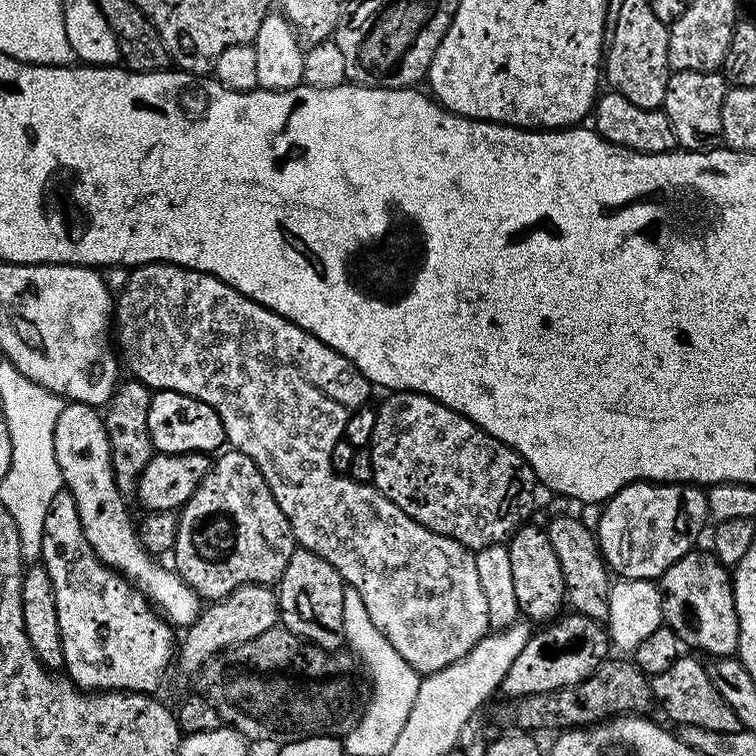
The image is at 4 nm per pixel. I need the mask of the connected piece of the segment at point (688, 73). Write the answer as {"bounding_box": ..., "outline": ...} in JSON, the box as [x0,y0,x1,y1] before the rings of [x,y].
{"bounding_box":[662,70,729,150],"outline":[[[686,70],[672,72],[668,77],[666,98],[662,111],[674,126],[677,145],[684,150],[704,150],[720,140],[722,130],[722,102],[729,90],[729,83],[720,72]]]}

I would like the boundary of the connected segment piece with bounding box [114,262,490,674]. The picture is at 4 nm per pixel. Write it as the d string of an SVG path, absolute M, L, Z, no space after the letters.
M157 262L155 264L142 264L133 267L128 272L128 281L124 287L119 289L118 295L114 300L114 344L118 349L119 359L129 368L131 375L135 379L143 382L147 388L153 390L167 390L186 394L198 398L202 402L209 404L222 418L224 427L224 439L235 451L246 454L258 466L262 478L266 478L266 486L270 486L270 494L274 494L274 502L278 502L278 510L286 514L286 518L292 527L292 536L296 539L297 545L314 554L318 558L326 558L334 570L344 580L347 587L358 590L358 595L362 597L362 602L366 605L366 611L370 614L370 622L386 634L390 646L410 662L414 671L427 674L437 672L454 662L458 662L478 642L483 636L489 635L490 629L486 618L486 597L482 595L482 585L478 582L478 570L474 566L475 555L469 549L463 548L458 542L446 538L442 534L434 534L426 530L410 514L398 510L390 498L386 498L372 484L360 484L347 474L335 472L332 468L332 451L344 434L344 427L354 410L358 410L363 404L369 403L368 391L370 385L368 379L358 371L358 369L345 358L338 354L326 342L322 342L312 332L302 330L297 324L291 324L286 318L282 318L277 312L271 312L266 306L254 302L249 296L243 296L238 290L234 290L226 282L222 282L218 277L211 276L205 272L194 272L190 268L183 268L177 264L165 264Z

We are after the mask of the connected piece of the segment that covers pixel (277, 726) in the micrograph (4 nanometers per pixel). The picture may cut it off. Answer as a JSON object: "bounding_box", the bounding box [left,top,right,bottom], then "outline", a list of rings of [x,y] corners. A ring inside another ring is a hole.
{"bounding_box":[198,626,370,746],"outline":[[[283,626],[271,628],[258,634],[258,638],[250,638],[224,649],[204,663],[198,679],[199,691],[227,727],[238,730],[249,742],[273,740],[276,746],[311,736],[347,736],[364,715],[370,695],[365,673],[351,651],[320,648]]]}

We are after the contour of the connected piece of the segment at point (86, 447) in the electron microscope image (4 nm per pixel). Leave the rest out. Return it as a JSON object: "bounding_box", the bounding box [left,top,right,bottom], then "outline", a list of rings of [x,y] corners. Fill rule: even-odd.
{"bounding_box":[51,402,202,624],"outline":[[[68,402],[63,406],[56,420],[51,421],[52,459],[59,479],[60,476],[64,479],[63,487],[74,498],[86,542],[90,542],[94,554],[107,568],[136,584],[169,624],[193,624],[202,611],[201,597],[171,567],[159,568],[154,556],[140,544],[134,522],[132,524],[124,505],[125,493],[114,478],[103,415],[91,404]]]}

